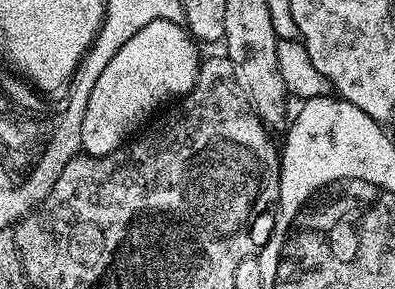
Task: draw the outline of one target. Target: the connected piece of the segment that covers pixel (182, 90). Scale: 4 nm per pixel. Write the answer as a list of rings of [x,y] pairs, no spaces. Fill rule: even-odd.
[[[154,20],[149,26],[141,26],[141,30],[113,54],[109,66],[101,70],[89,93],[85,118],[81,121],[82,151],[88,156],[104,156],[123,147],[160,109],[191,92],[198,81],[201,63],[195,47],[196,41],[183,24]]]

